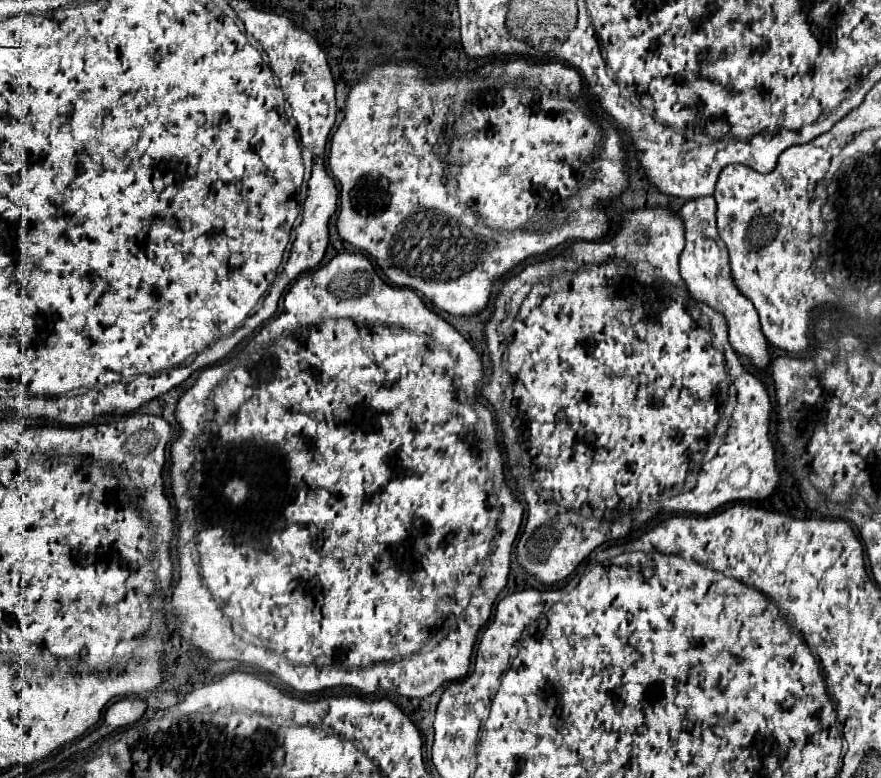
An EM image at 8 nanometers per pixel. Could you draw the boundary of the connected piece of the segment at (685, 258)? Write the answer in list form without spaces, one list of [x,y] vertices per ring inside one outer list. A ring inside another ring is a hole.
[[[714,197],[692,199],[690,203],[684,203],[676,215],[682,217],[684,233],[686,233],[686,247],[680,257],[680,273],[682,273],[682,279],[686,281],[692,297],[710,305],[718,313],[722,313],[728,323],[730,345],[740,355],[750,357],[750,363],[756,369],[764,369],[770,361],[768,343],[760,331],[758,313],[756,313],[752,301],[748,297],[744,297],[734,285],[734,279],[730,273],[730,263],[728,263],[728,251],[724,245],[720,245],[720,237],[716,231],[716,201],[714,201]]]

